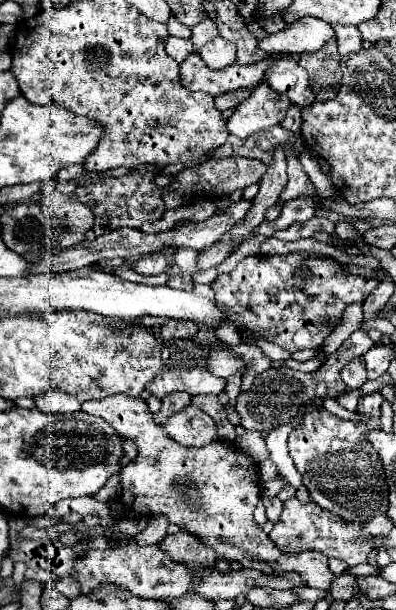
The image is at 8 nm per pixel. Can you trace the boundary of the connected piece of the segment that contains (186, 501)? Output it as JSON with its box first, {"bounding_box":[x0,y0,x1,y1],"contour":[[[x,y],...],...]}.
{"bounding_box":[55,395,335,589],"contour":[[[111,395],[107,399],[95,399],[83,403],[85,413],[103,417],[121,439],[129,439],[137,445],[137,457],[121,471],[121,513],[109,503],[100,503],[91,497],[65,498],[55,504],[59,517],[75,512],[81,515],[97,515],[103,535],[109,539],[109,547],[129,543],[131,537],[113,533],[113,525],[131,517],[163,514],[169,523],[179,525],[185,533],[201,539],[203,545],[215,551],[217,559],[237,561],[247,569],[267,573],[299,573],[307,579],[309,587],[329,589],[335,575],[327,567],[327,555],[317,551],[305,551],[299,555],[281,553],[263,529],[255,523],[253,511],[259,503],[259,479],[255,475],[255,461],[241,451],[237,453],[233,443],[209,443],[205,447],[183,447],[163,435],[161,425],[153,421],[147,403],[139,397]]]}

